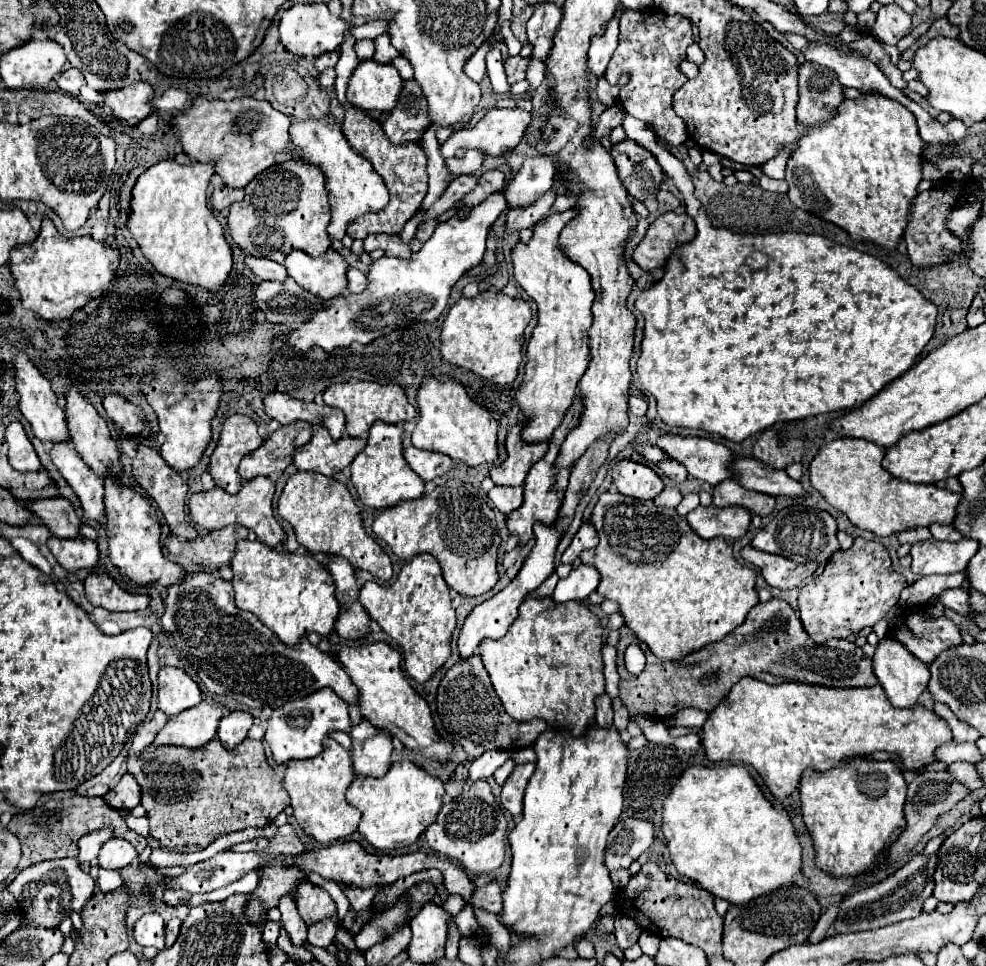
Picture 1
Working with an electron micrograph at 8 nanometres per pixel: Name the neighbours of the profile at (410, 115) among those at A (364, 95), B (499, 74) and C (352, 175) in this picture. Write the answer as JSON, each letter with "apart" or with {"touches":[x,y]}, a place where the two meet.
{"A":{"touches":[398,97]},"B":"apart","C":"apart"}

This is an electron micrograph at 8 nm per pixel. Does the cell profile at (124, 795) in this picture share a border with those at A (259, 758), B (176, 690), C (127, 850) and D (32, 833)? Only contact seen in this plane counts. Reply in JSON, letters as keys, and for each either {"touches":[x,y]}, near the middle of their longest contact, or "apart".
{"A":{"touches":[139,785]},"B":"apart","C":"apart","D":{"touches":[109,804]}}

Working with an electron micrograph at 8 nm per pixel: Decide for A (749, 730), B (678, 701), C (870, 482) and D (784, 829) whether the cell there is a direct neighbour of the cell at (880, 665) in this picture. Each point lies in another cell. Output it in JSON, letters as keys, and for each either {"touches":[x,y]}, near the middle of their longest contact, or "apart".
{"A":{"touches":[889,700]},"B":{"touches":[873,671]},"C":"apart","D":"apart"}

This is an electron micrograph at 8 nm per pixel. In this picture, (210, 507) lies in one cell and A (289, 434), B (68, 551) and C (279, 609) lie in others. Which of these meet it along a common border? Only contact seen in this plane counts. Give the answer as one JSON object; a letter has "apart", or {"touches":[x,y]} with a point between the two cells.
{"A":{"touches":[255,477]},"B":"apart","C":{"touches":[266,544]}}

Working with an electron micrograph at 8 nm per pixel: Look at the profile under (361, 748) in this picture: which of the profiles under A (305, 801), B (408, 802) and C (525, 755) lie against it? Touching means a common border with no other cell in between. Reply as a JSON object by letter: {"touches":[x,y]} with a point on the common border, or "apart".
{"A":{"touches":[351,763]},"B":{"touches":[376,776]},"C":"apart"}

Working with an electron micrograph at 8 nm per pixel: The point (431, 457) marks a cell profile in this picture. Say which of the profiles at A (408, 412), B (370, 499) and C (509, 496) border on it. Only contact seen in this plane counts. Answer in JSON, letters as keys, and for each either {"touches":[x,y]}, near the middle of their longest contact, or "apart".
{"A":"apart","B":{"touches":[411,467]},"C":"apart"}

